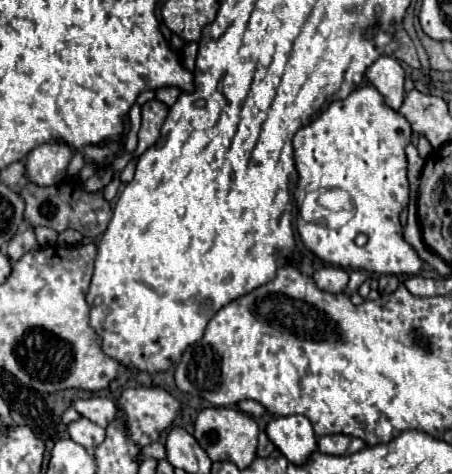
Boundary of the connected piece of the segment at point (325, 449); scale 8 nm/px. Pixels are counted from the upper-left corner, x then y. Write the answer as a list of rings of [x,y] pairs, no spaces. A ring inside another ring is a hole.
[[[332,434],[332,436],[322,436],[318,438],[318,450],[322,454],[332,454],[332,456],[344,456],[346,452],[358,452],[360,448],[364,448],[364,442],[352,436],[344,436],[344,434]]]

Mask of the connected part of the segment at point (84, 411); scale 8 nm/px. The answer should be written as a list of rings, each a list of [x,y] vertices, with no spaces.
[[[92,396],[92,398],[78,398],[72,402],[72,408],[76,408],[78,414],[86,416],[88,420],[96,422],[98,426],[106,428],[110,420],[116,416],[116,406],[112,398],[106,396]]]

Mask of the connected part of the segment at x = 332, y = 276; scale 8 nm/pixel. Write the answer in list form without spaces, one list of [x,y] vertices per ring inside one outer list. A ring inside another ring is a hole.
[[[326,266],[320,268],[318,272],[314,272],[314,280],[318,284],[318,288],[326,290],[326,292],[342,292],[348,286],[348,272],[342,268],[334,268],[334,266]]]

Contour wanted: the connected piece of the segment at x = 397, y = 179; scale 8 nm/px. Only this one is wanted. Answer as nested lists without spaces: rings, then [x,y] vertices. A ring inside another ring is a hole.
[[[362,86],[362,88],[354,90],[346,100],[338,100],[338,102],[330,104],[328,110],[324,110],[316,120],[312,120],[310,124],[302,126],[302,128],[296,132],[296,136],[294,136],[294,160],[296,160],[296,170],[298,170],[298,188],[296,188],[296,194],[294,194],[294,196],[296,196],[299,207],[299,220],[296,225],[296,230],[308,250],[312,250],[320,260],[324,260],[324,262],[328,262],[328,264],[334,264],[334,266],[342,266],[342,268],[358,268],[358,270],[368,270],[368,272],[376,272],[376,274],[410,274],[410,276],[422,272],[424,260],[420,260],[418,252],[414,252],[414,248],[402,238],[402,226],[400,226],[400,220],[398,220],[402,208],[408,206],[408,178],[406,178],[406,154],[404,154],[404,148],[410,144],[410,140],[412,140],[412,128],[410,128],[408,120],[406,120],[400,112],[392,110],[392,108],[384,102],[384,96],[382,96],[374,86]],[[312,190],[324,190],[318,197],[318,204],[324,206],[324,208],[328,208],[328,210],[332,210],[332,212],[352,210],[352,206],[354,206],[354,218],[352,218],[348,224],[344,224],[342,228],[338,228],[338,230],[328,230],[328,228],[322,226],[322,224],[310,224],[310,222],[306,222],[306,220],[300,216],[300,208],[302,208],[302,204],[304,204],[304,196],[306,196],[308,192],[312,192]],[[360,232],[368,236],[368,244],[362,246],[362,248],[354,244],[354,238],[356,238],[356,234],[360,234]]]

